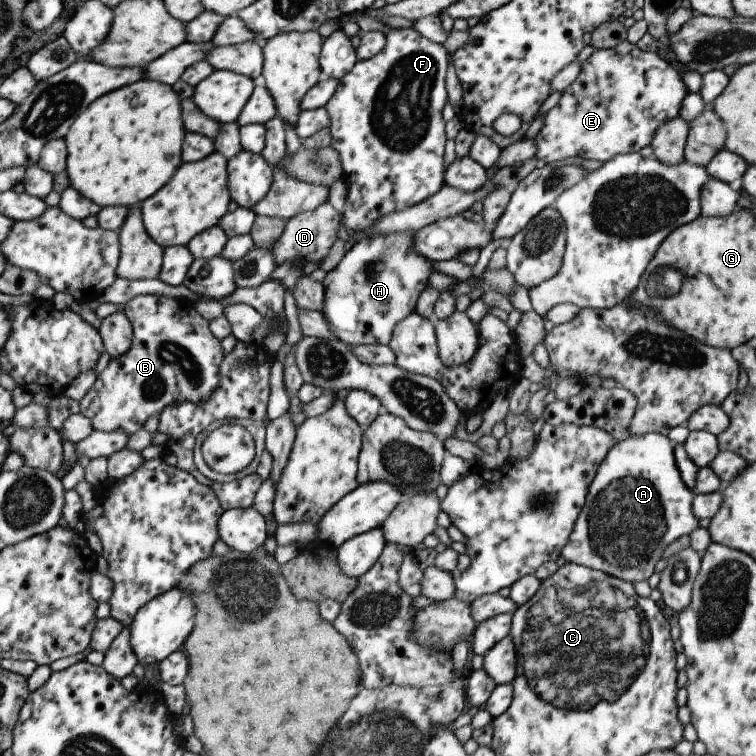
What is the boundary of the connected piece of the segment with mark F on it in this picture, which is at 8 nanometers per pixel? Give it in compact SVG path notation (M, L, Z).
M391 29L385 36L385 44L375 56L368 59L357 61L353 68L347 74L344 74L339 80L337 88L333 91L331 98L324 104L324 109L327 111L330 123L330 147L334 148L339 155L339 160L342 166L342 177L345 180L346 194L343 204L343 213L340 215L341 224L345 228L345 232L349 235L352 233L360 233L369 229L370 226L378 220L379 217L385 216L393 211L402 211L407 207L419 204L422 200L435 194L444 184L442 172L444 171L443 153L444 144L446 143L444 120L441 115L441 109L447 102L447 97L444 87L444 76L447 64L448 52L442 44L434 43L432 40L423 38L415 29Z

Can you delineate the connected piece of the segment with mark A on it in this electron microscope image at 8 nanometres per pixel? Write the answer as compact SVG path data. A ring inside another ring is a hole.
M659 433L629 435L613 444L598 466L583 508L561 549L560 556L565 562L583 565L635 584L651 576L653 566L667 544L698 526L699 519L695 518L691 508L694 494L682 483L673 447L673 442Z

